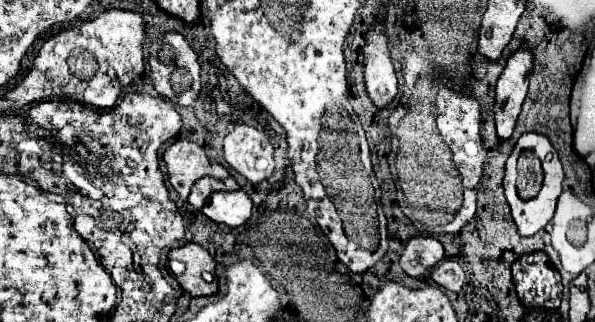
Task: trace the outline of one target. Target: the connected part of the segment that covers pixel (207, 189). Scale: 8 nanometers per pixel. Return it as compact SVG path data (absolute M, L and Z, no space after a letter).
M204 176L200 180L194 182L192 190L190 190L190 196L188 196L188 202L200 210L204 206L204 200L212 194L212 192L218 192L218 190L238 190L238 184L232 176L224 178L224 180L216 180L212 176Z

